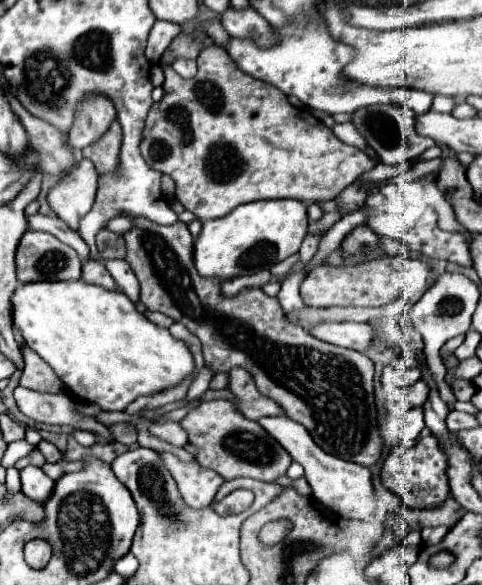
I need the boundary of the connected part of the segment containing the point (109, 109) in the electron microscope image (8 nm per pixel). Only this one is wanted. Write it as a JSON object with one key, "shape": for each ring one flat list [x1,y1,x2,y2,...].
{"shape":[[88,97,76,111,74,125,68,135,68,145,76,151,96,143,116,119,114,105,106,97]]}

